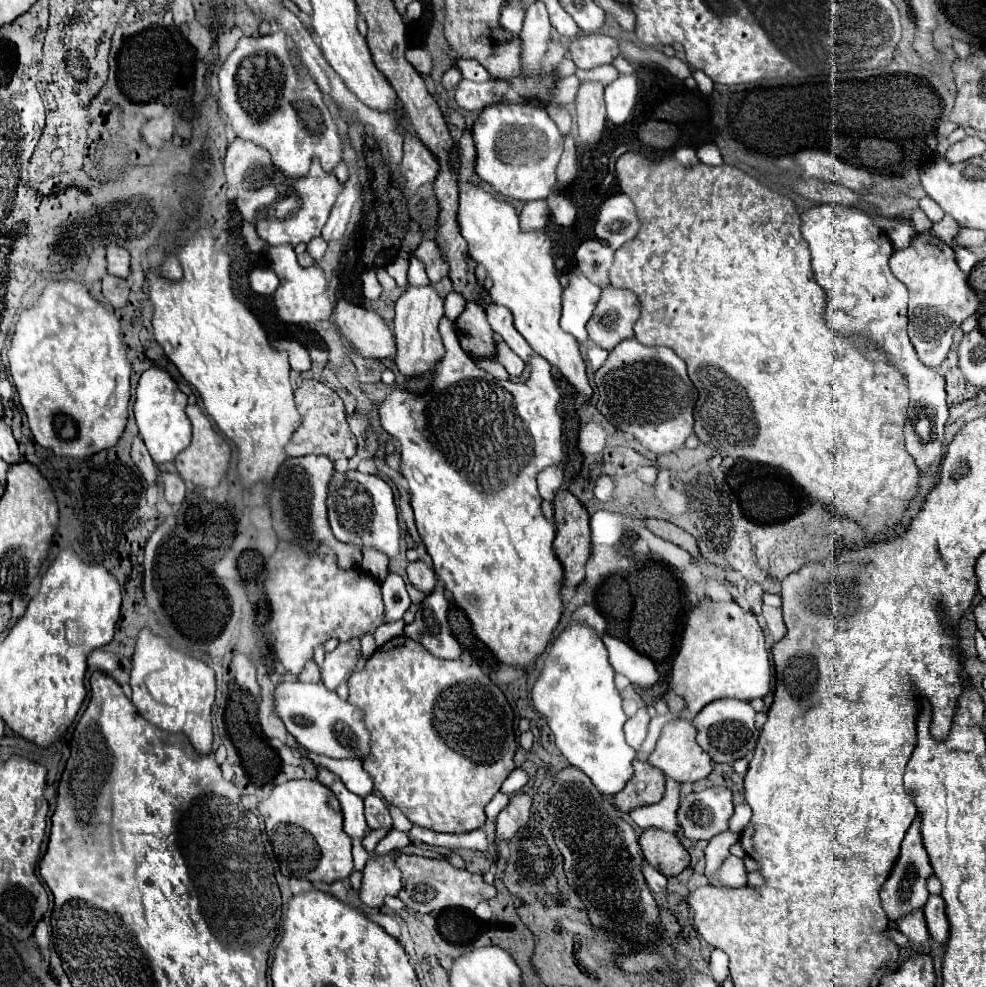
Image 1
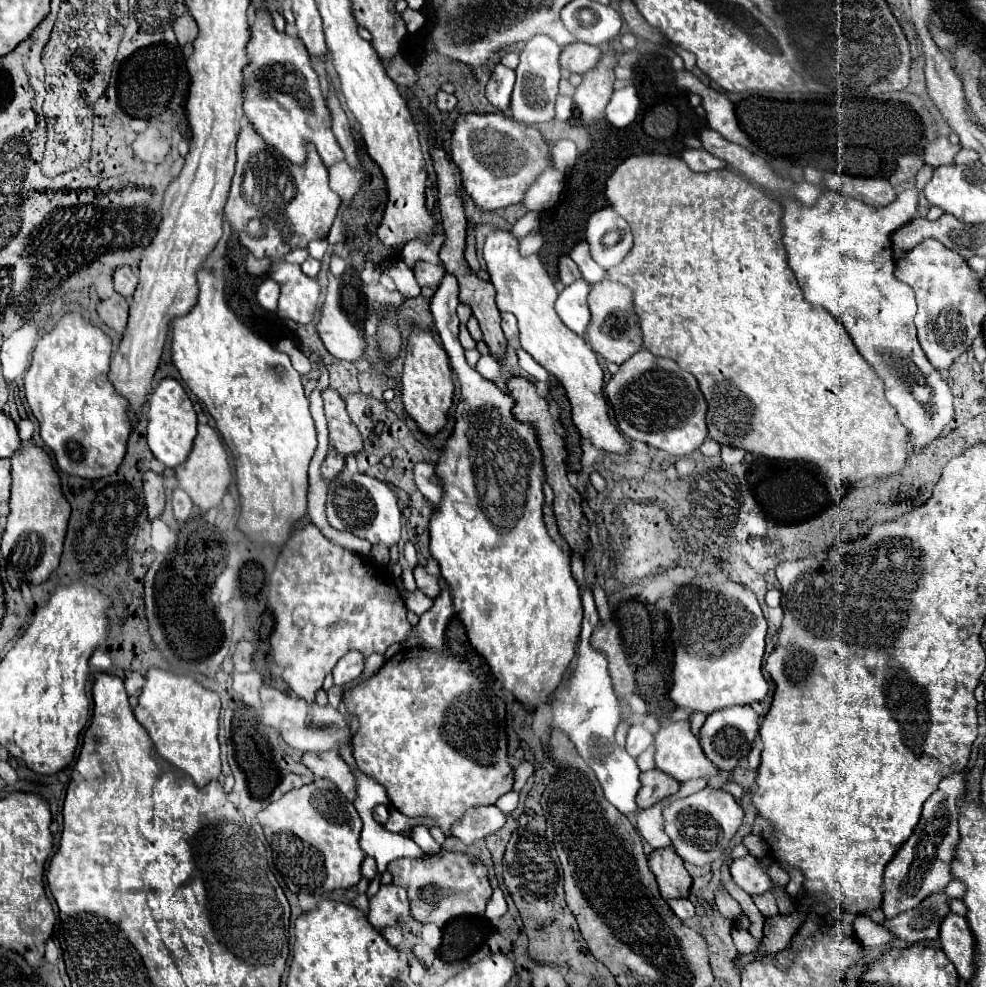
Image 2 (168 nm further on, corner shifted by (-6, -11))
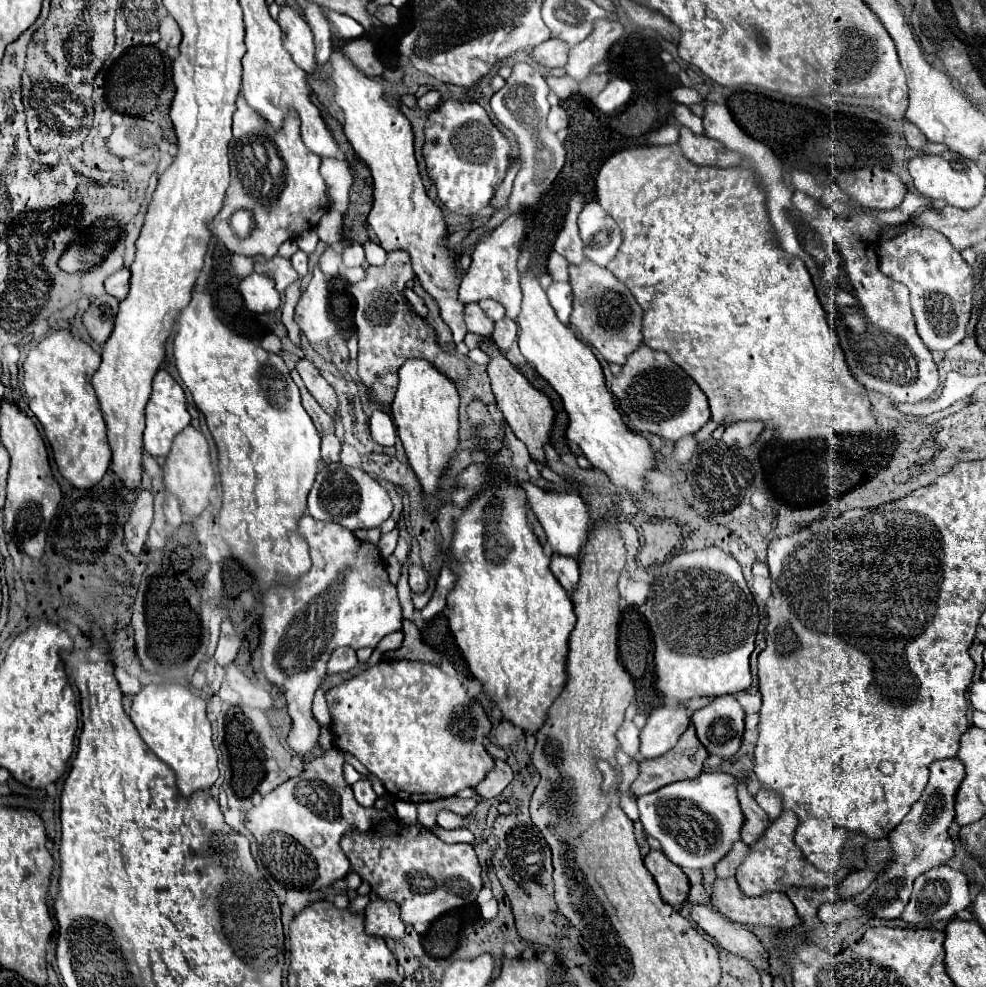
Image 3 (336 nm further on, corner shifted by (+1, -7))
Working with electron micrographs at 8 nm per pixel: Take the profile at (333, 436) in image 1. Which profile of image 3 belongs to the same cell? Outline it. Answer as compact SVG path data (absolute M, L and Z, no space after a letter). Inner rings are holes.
M301 359L297 363L297 371L305 383L305 387L309 389L309 393L317 399L319 407L329 415L329 417L337 417L339 413L339 401L337 401L337 393L335 389L323 379L323 375L319 373L319 369L307 361L307 359Z

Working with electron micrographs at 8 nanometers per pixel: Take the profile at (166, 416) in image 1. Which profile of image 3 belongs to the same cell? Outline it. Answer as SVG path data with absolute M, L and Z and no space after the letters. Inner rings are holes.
M157 371L153 379L153 393L147 403L147 427L145 427L145 451L153 457L167 457L171 451L171 443L177 433L183 431L185 425L191 423L191 415L185 407L185 393L181 385L167 373Z

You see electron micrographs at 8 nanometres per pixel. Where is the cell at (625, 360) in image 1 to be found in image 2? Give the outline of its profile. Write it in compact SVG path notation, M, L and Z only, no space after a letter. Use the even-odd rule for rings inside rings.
M640 349L612 375L604 391L614 407L618 429L630 439L644 441L674 457L686 457L708 437L706 401L698 381L672 359L656 357L648 349Z

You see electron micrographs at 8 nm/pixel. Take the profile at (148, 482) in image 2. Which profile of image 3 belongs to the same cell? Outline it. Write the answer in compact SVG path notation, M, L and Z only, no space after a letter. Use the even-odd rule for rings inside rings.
M139 489L135 499L135 509L125 523L125 543L131 553L139 553L147 541L147 531L153 521L153 493L149 489Z

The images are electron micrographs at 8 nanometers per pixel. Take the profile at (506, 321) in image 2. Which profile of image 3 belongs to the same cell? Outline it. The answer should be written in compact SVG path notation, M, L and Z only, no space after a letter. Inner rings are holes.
M493 299L479 301L479 307L489 315L489 319L499 321L499 319L503 319L503 317L505 317L505 309L501 307L501 303L497 303L497 301L493 301Z

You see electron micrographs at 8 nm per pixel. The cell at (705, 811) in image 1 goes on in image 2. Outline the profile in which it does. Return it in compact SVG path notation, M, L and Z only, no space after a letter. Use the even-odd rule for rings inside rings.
M704 787L698 793L692 793L684 799L674 799L662 809L664 821L666 821L666 835L672 839L672 849L686 861L696 867L704 867L708 863L718 861L732 837L736 835L738 827L742 825L742 807L736 803L736 799L726 793L724 789L712 789Z

